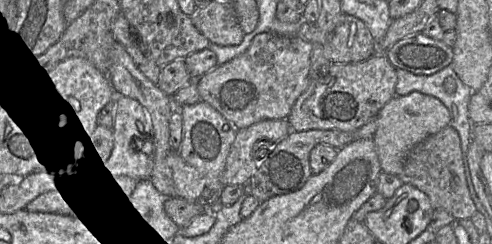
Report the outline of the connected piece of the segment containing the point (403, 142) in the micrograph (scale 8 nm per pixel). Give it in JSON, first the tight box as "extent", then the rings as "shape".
{"extent":[373,92,450,175],"shape":[[[420,92],[405,96],[394,96],[376,116],[378,128],[373,137],[380,160],[381,170],[392,175],[403,171],[409,151],[430,135],[450,125],[448,108],[436,97]]]}

